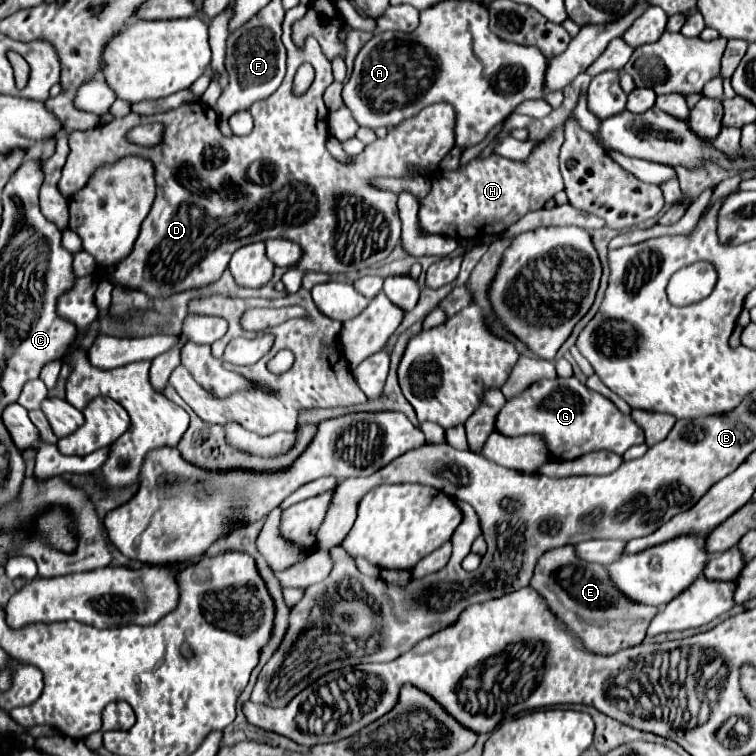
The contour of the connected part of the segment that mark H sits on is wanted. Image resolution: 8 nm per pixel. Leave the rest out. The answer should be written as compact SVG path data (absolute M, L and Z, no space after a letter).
M556 127L536 143L524 163L500 155L490 155L472 159L456 171L434 173L430 193L420 201L420 229L430 235L448 235L462 241L478 239L480 235L502 235L520 217L542 209L548 199L564 189L558 169L558 153L562 143L564 127Z

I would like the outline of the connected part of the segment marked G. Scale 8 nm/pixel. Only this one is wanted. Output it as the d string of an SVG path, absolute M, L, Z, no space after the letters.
M540 379L520 395L506 399L496 417L496 431L506 437L538 435L544 439L554 461L572 461L592 451L612 451L624 455L632 445L646 441L644 431L630 415L622 415L616 405L600 393L590 391L578 379Z

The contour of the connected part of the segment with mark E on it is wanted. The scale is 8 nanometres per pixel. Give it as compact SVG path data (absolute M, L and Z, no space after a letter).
M564 545L540 557L530 585L542 593L550 609L580 637L580 641L592 653L616 653L642 643L650 621L660 611L658 607L642 605L622 595L612 583L606 567L580 559L574 545Z

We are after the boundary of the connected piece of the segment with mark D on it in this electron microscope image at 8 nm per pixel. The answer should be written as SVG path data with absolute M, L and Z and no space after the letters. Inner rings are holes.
M298 5L286 11L284 23L282 23L282 29L284 29L282 43L286 45L286 51L288 51L288 73L282 85L268 99L262 99L252 105L250 111L254 117L254 129L250 135L224 137L218 131L218 121L214 121L214 111L202 101L192 101L178 109L158 113L158 115L148 115L148 117L136 115L130 111L128 115L116 117L106 125L96 125L86 131L72 131L68 135L70 153L62 169L62 179L58 183L60 193L64 193L66 197L70 197L76 189L82 189L96 167L100 167L102 163L118 161L130 151L136 151L140 157L146 157L146 159L150 157L156 169L158 187L164 193L164 199L156 199L148 217L144 219L136 245L132 247L132 253L124 261L116 263L116 267L112 269L114 273L108 273L108 281L112 285L122 285L124 289L138 289L152 299L170 297L174 293L188 291L188 289L200 289L216 283L222 277L236 249L252 241L286 237L290 241L296 241L304 249L304 257L300 259L300 265L296 265L282 277L284 291L290 295L300 289L304 269L322 271L322 273L360 271L384 261L398 245L400 217L396 209L396 195L390 191L378 191L370 187L366 181L376 175L406 177L408 165L438 169L444 155L454 147L454 123L456 123L454 109L448 103L428 105L418 115L392 127L384 139L376 139L372 145L368 145L360 155L354 157L354 163L350 165L338 163L326 149L328 109L322 101L324 89L334 81L330 61L324 57L314 37L306 39L304 49L298 49L290 39L292 23L302 19L306 11L308 11L308 5ZM302 63L314 63L316 79L306 93L294 95L292 79ZM144 123L164 125L164 135L158 145L142 147L128 141L126 137L128 131Z

